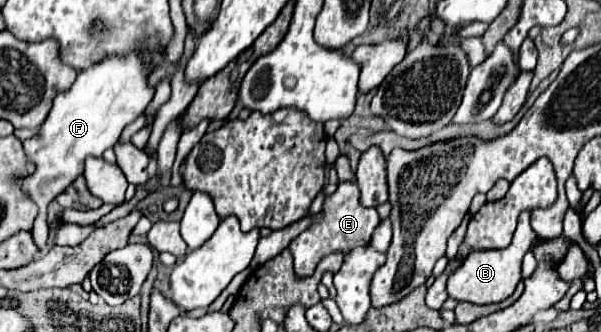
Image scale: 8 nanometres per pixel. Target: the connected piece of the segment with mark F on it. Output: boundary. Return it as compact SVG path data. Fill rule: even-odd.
M132 53L126 57L112 55L102 63L78 73L78 79L68 93L60 93L42 123L36 137L24 141L24 153L36 171L20 177L20 189L38 205L38 217L34 221L36 245L44 249L48 239L48 205L64 189L72 185L76 177L84 173L84 161L88 155L100 155L118 143L122 129L140 117L154 97L154 87L148 85L148 69L142 55Z

